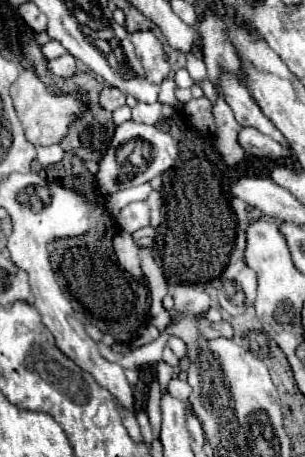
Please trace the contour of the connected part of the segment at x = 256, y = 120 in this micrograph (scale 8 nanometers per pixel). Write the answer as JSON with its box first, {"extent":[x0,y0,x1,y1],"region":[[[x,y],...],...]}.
{"extent":[220,75,288,147],"region":[[[222,75],[220,79],[220,89],[222,95],[226,99],[226,103],[232,107],[234,117],[240,125],[248,125],[248,127],[256,127],[260,133],[272,137],[274,141],[282,143],[284,147],[288,145],[286,137],[274,127],[274,123],[262,113],[262,109],[258,107],[258,103],[254,101],[254,97],[250,95],[250,91],[246,87],[242,87],[242,83],[232,77],[232,75]]]}

